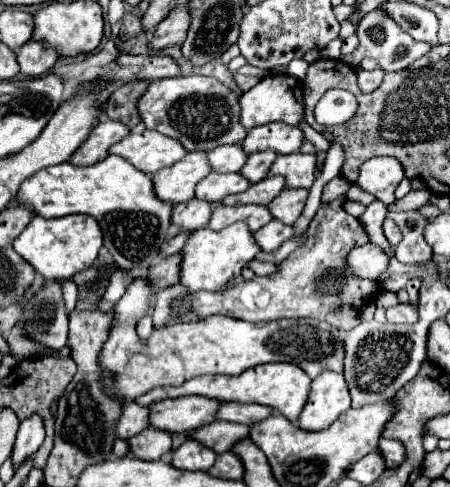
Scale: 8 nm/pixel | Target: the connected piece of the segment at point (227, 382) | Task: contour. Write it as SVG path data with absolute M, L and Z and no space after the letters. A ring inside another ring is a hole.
M261 364L259 368L249 368L247 372L243 372L239 376L209 374L209 376L191 378L189 382L185 382L181 386L159 386L159 388L153 388L147 394L135 398L135 404L149 408L151 404L155 404L159 400L199 394L199 396L207 396L207 398L233 400L233 402L255 402L255 404L271 406L277 412L281 412L283 416L287 416L287 420L297 424L299 414L301 414L303 406L307 404L309 390L311 390L311 378L301 368L295 368L295 364Z

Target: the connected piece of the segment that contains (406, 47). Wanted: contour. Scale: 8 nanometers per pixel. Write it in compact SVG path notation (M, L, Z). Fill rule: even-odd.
M373 10L369 12L361 22L359 22L359 28L357 28L357 38L359 38L359 46L353 54L345 56L343 60L351 66L357 66L363 58L373 58L379 62L379 66L385 70L385 72L399 72L403 68L407 68L411 62L415 62L417 58L425 56L429 50L431 50L431 44L427 42L417 42L413 40L411 36L407 36L407 32L403 32L389 16L383 16L383 12Z

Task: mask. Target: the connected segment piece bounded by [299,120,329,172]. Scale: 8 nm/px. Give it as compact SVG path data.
M301 120L299 128L303 128L305 138L307 138L315 148L317 148L317 158L319 158L317 166L319 166L319 172L321 172L321 168L323 168L323 164L325 164L325 154L327 154L327 150L329 150L329 142L327 142L319 132L315 132L315 130L305 122L305 120Z

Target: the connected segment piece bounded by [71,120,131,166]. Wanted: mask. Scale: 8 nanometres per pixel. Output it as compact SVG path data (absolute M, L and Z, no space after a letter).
M101 120L99 126L95 126L95 132L91 132L91 136L83 142L83 148L79 148L79 152L75 152L71 160L73 164L79 166L101 162L103 158L109 156L109 148L129 134L131 134L129 128L123 128L121 122Z

